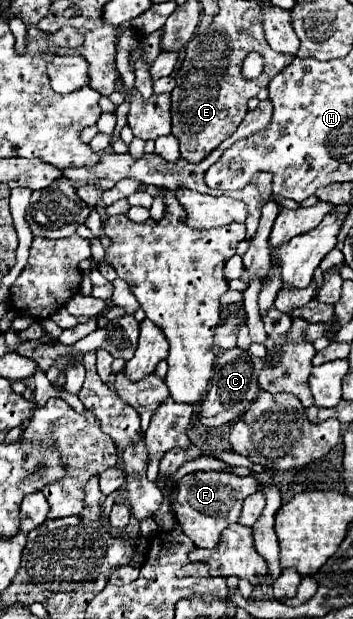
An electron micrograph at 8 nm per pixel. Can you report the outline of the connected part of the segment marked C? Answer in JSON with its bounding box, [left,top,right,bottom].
[199,348,265,426]

